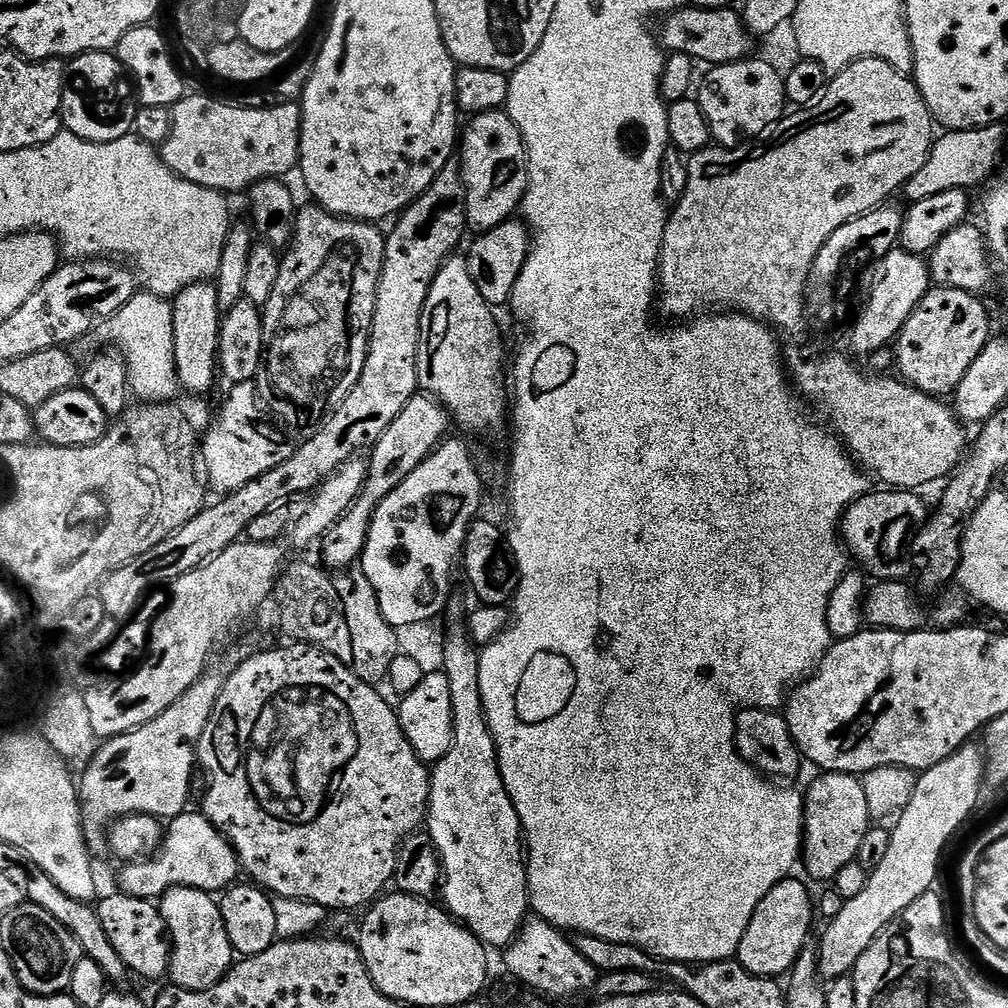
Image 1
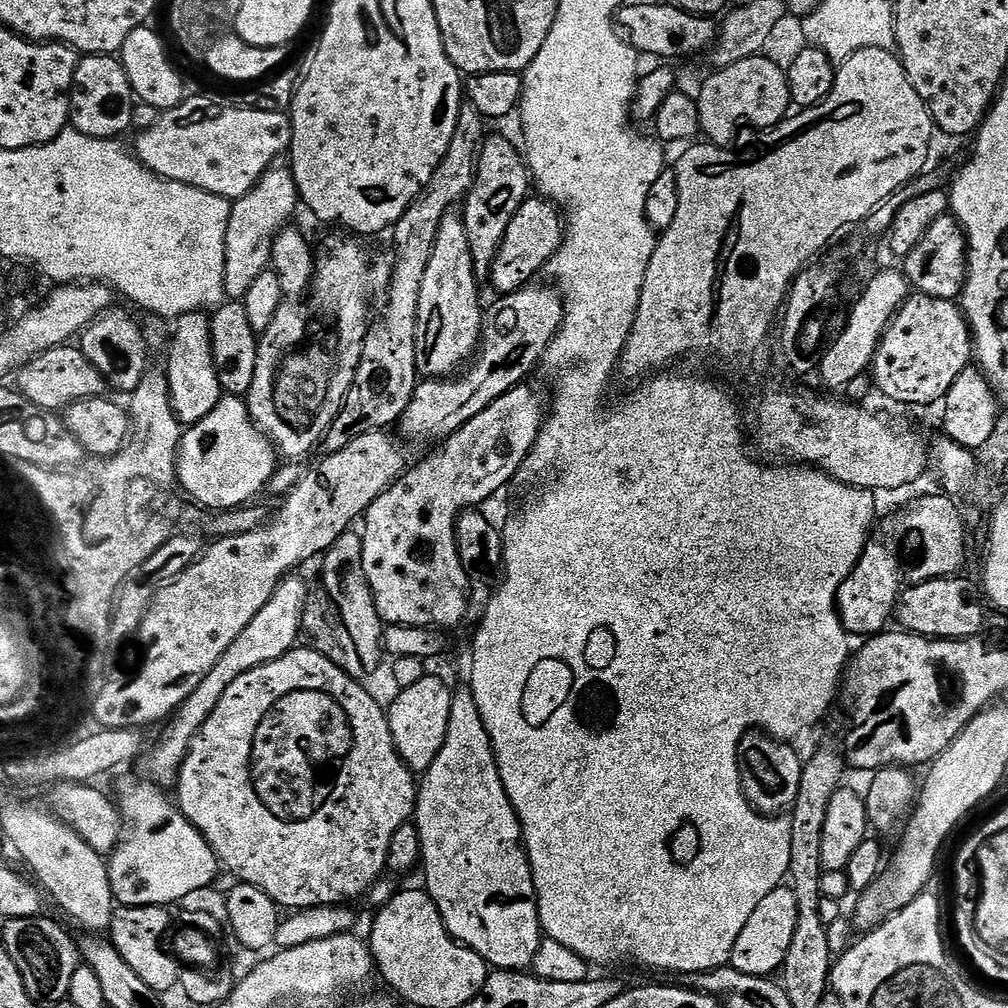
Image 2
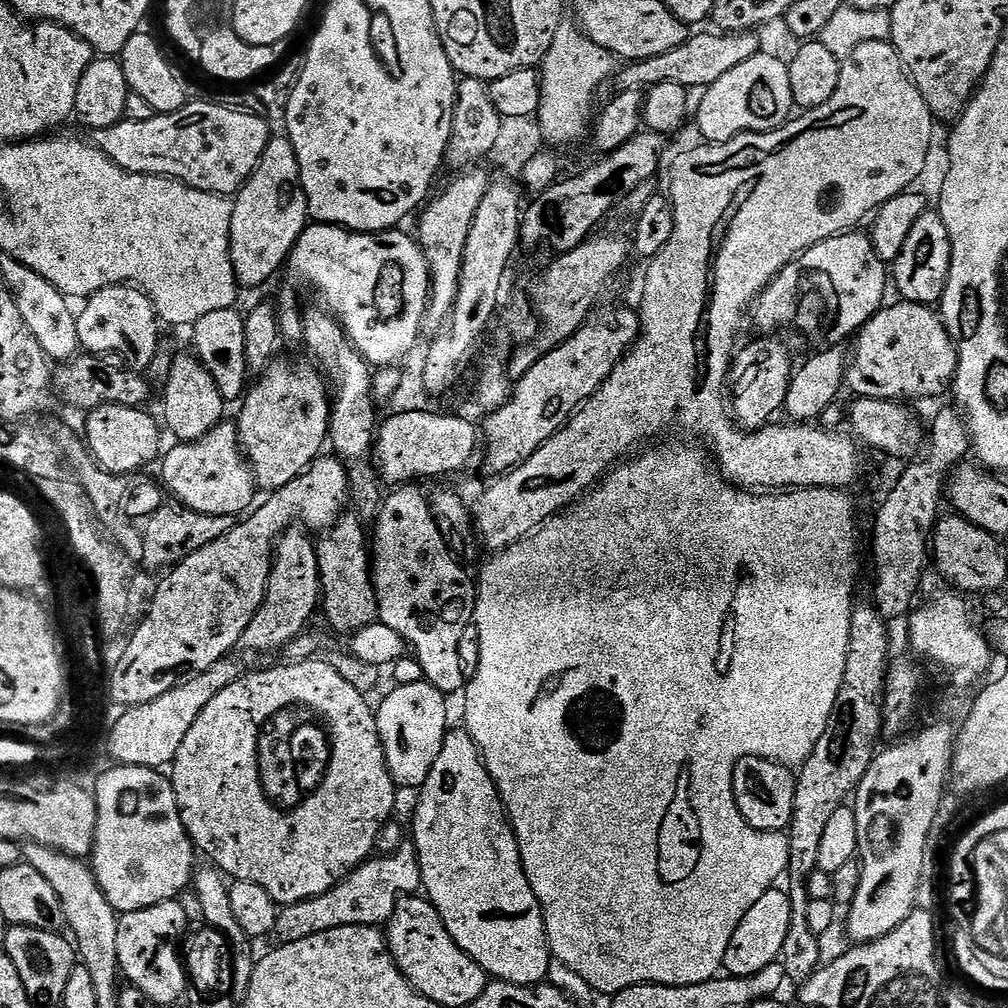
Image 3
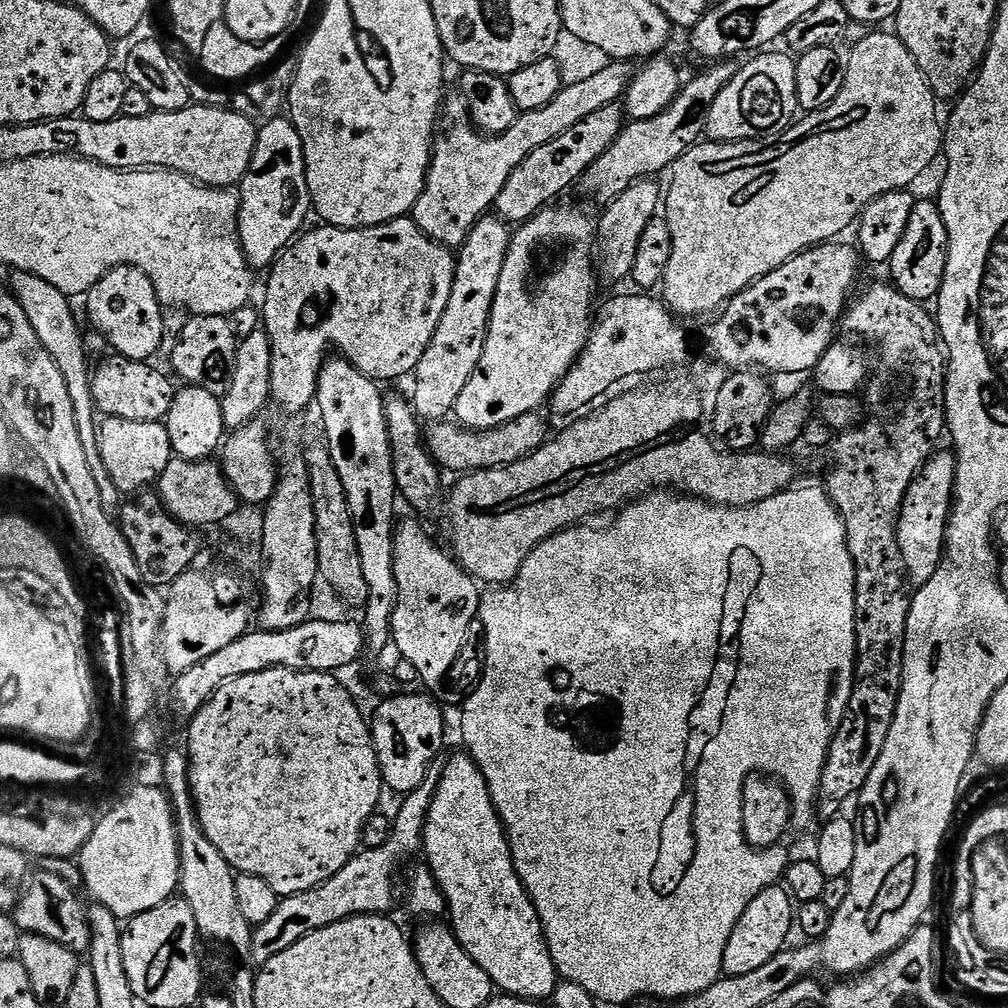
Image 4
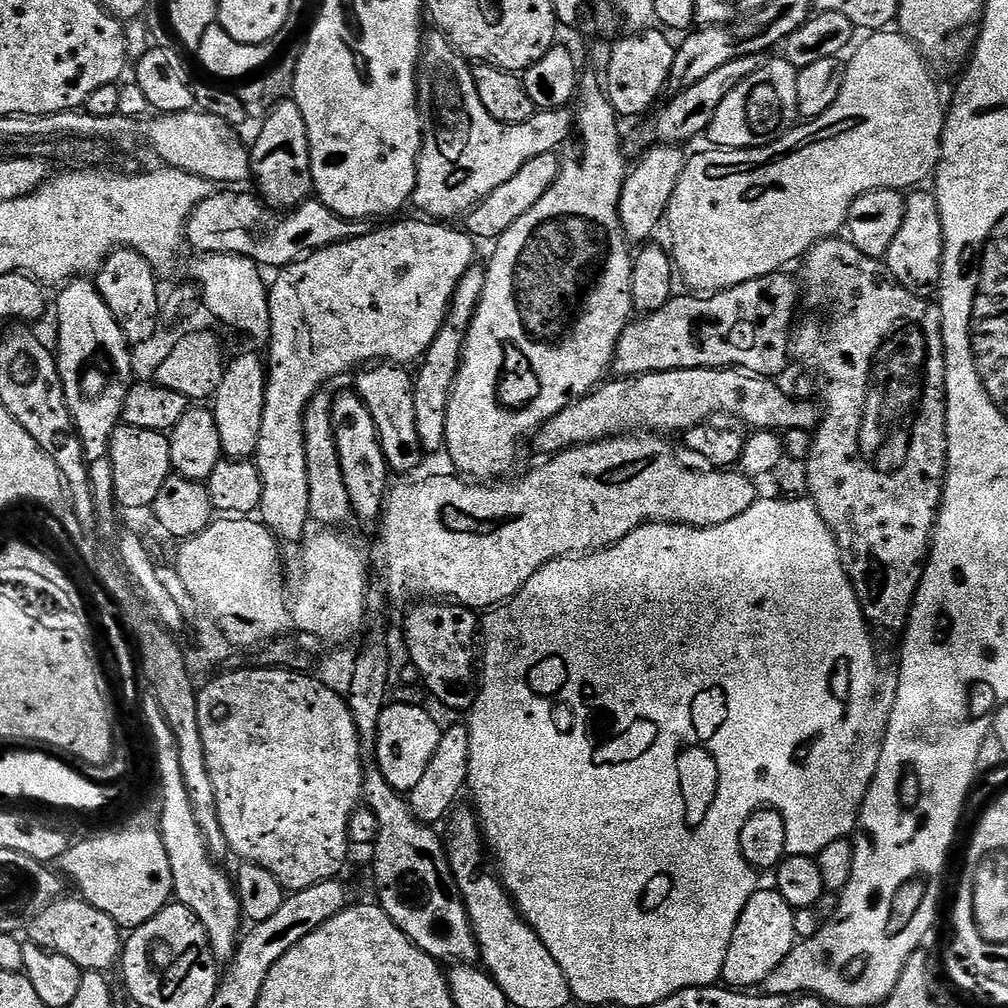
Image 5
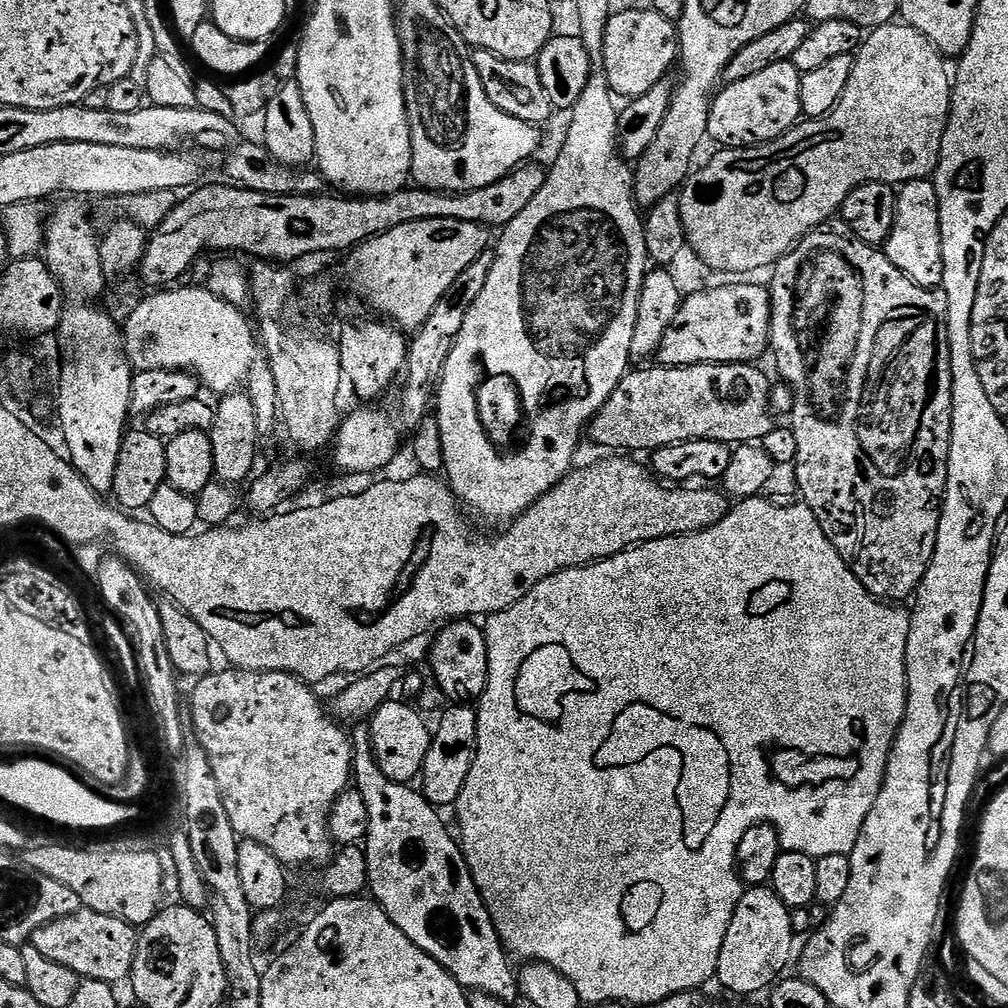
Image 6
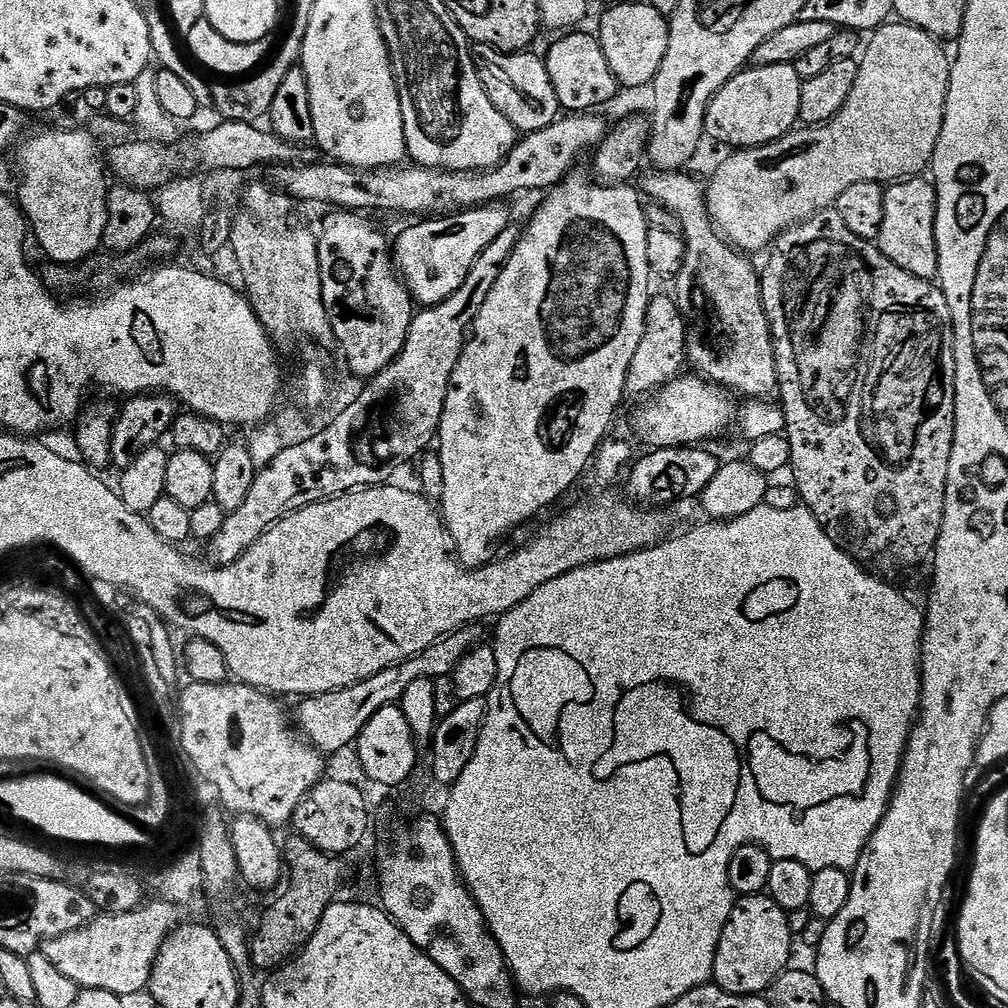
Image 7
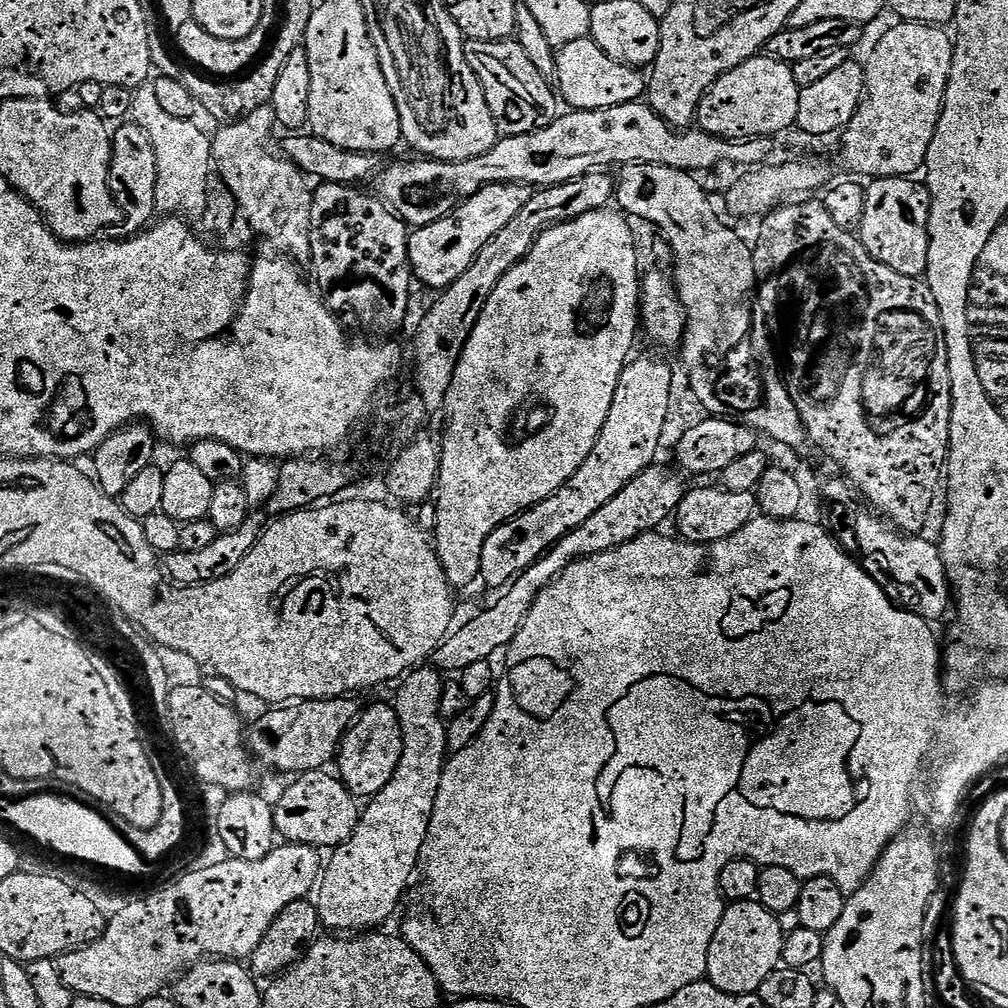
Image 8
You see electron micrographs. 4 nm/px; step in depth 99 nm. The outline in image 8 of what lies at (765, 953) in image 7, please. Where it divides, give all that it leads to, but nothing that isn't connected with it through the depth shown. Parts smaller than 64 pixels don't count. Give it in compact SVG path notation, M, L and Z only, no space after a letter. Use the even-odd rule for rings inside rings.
M737 900L729 903L722 914L722 922L718 922L718 930L714 933L714 942L710 942L710 958L708 959L707 981L718 990L731 996L751 996L759 993L762 982L770 978L776 968L781 967L784 959L784 937L786 933L780 925L779 915L766 910L764 905L751 900Z

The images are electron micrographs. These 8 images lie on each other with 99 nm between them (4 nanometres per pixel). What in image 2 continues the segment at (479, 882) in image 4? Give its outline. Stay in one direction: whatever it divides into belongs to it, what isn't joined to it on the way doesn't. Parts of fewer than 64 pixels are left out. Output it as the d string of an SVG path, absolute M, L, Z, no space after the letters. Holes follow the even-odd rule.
M457 687L452 693L452 705L450 706L450 726L446 726L446 742L442 750L438 750L438 758L428 767L428 771L423 773L418 784L416 793L416 811L414 813L414 823L420 835L420 859L422 869L424 868L424 884L429 898L435 902L440 911L440 917L444 919L444 925L448 928L449 936L452 936L465 948L474 950L493 969L505 972L515 972L517 970L531 969L538 954L542 941L540 930L540 915L538 914L538 902L536 901L536 887L532 881L532 867L528 861L528 852L524 849L524 834L520 831L520 819L502 786L500 771L496 765L496 755L490 742L490 734L482 722L482 714L478 710L478 702L473 698L471 691L467 687Z

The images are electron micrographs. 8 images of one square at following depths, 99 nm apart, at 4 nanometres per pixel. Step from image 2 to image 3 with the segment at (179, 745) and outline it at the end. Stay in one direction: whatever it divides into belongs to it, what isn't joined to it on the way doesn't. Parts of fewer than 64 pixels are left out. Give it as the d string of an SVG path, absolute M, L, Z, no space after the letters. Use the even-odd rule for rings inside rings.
M289 530L275 542L269 584L260 609L250 619L238 645L244 652L276 652L287 649L299 636L305 635L308 619L317 615L322 604L320 591L320 567L316 544L307 531Z

